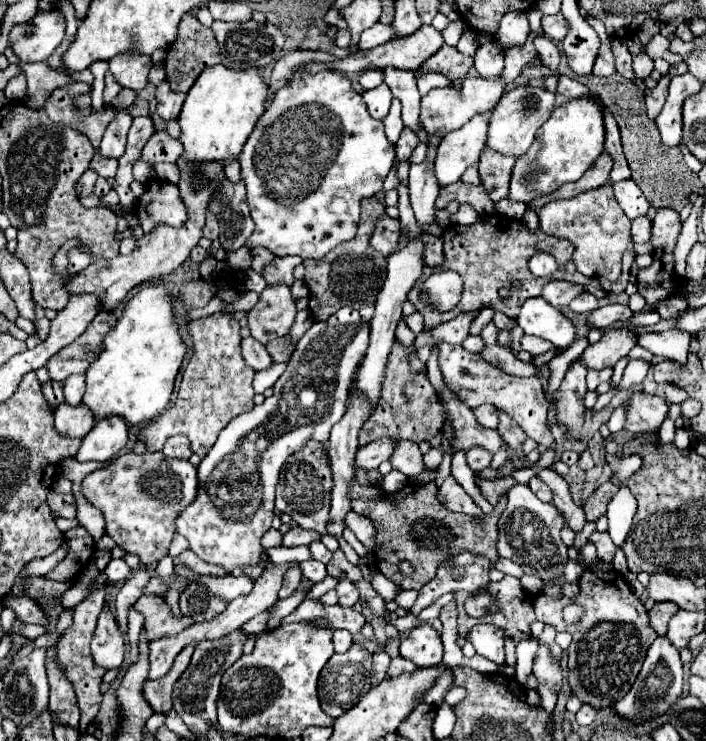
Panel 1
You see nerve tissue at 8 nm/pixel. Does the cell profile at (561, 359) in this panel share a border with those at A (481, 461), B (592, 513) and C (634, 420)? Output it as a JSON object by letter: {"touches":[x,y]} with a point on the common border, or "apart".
{"A":"apart","B":"apart","C":"apart"}

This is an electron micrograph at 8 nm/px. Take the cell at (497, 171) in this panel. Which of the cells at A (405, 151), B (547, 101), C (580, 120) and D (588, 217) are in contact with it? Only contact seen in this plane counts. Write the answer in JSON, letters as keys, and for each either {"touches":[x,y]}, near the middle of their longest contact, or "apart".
{"A":"apart","B":{"touches":[500,154]},"C":{"touches":[510,177]},"D":"apart"}

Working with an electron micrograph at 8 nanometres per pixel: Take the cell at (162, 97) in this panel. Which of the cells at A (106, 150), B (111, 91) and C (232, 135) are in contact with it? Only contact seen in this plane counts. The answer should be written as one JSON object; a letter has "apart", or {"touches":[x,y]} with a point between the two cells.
{"A":"apart","B":"apart","C":{"touches":[181,107]}}

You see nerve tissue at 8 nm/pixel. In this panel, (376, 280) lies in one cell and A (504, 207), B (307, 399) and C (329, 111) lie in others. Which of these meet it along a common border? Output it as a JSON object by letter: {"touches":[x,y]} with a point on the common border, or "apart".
{"A":"apart","B":{"touches":[336,311]},"C":{"touches":[350,238]}}

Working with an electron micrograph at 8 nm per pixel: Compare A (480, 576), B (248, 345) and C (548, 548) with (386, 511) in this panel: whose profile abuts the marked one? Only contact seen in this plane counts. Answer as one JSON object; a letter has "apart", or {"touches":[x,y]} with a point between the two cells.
{"A":{"touches":[457,555]},"B":"apart","C":{"touches":[497,526]}}

